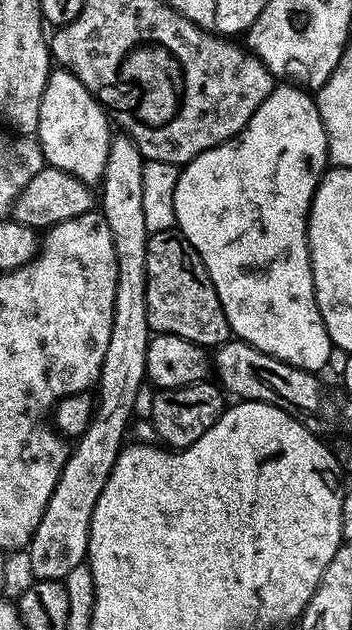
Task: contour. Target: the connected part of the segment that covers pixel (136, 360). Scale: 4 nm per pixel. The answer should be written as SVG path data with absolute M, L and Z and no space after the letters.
M116 134L113 135L112 141L110 142L110 154L108 155L108 158L106 160L106 170L104 171L104 179L102 183L99 185L98 188L98 208L99 211L104 213L104 217L106 218L106 226L110 226L110 234L114 238L114 254L116 255L116 261L118 262L118 286L114 290L114 322L110 326L110 342L106 346L106 358L102 358L102 370L100 371L100 378L98 381L98 389L100 388L100 396L98 392L98 399L95 401L94 404L94 411L92 413L92 420L88 424L88 429L85 430L85 432L82 433L82 435L79 436L79 438L75 441L74 447L69 451L68 453L68 461L64 463L64 469L62 470L62 474L58 478L58 482L54 486L54 494L50 494L50 502L46 506L46 510L42 514L42 522L38 522L38 530L34 530L34 534L32 535L32 540L30 543L28 543L27 549L26 549L26 555L28 555L28 564L30 567L32 567L32 572L33 572L33 577L35 577L36 580L58 580L58 581L63 581L63 578L66 574L70 574L70 570L74 570L74 566L78 566L79 564L85 563L87 554L88 554L88 535L90 534L90 526L92 525L92 515L94 514L94 506L98 506L98 498L102 494L102 486L106 486L106 478L110 478L110 474L112 473L112 467L114 466L114 462L119 458L120 456L120 450L121 448L125 447L126 444L126 439L124 440L124 431L127 430L129 431L130 428L130 421L128 422L128 419L131 418L132 416L132 411L135 410L136 408L136 399L139 398L140 396L140 387L143 386L143 384L146 384L146 377L148 374L148 371L146 370L146 354L148 353L148 347L150 346L150 342L152 341L153 338L153 330L151 326L148 324L148 319L146 318L146 250L148 249L148 238L149 238L149 233L146 230L146 218L144 216L144 207L142 206L142 170L144 169L144 155L140 153L138 150L138 146L132 141L131 136L127 134Z

